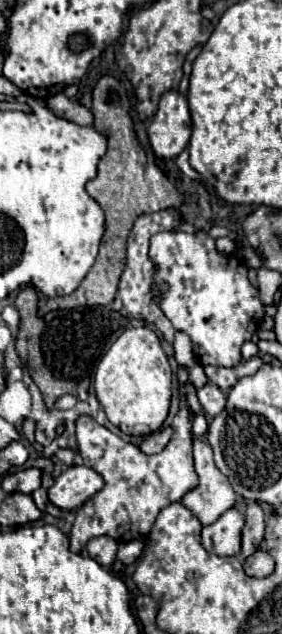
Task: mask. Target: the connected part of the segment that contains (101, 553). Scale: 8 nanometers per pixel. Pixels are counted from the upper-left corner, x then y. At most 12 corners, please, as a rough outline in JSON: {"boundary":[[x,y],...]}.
{"boundary":[[95,537],[87,543],[87,553],[103,567],[117,555],[117,541]]}

